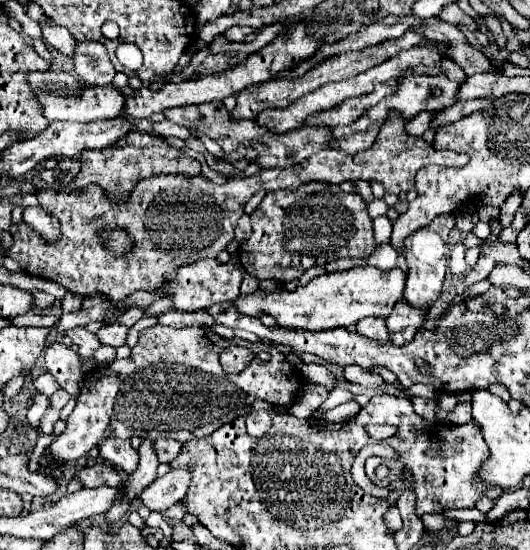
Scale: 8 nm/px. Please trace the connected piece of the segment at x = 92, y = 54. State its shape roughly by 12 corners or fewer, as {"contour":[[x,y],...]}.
{"contour":[[76,43],[74,65],[86,85],[110,85],[116,69],[106,47]]}

